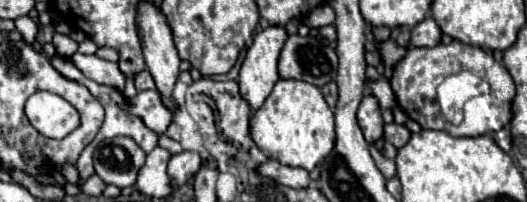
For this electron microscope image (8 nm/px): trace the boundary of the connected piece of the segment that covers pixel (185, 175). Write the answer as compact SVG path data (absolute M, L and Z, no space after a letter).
M183 150L183 152L171 156L167 172L173 178L175 186L183 186L193 174L197 174L197 170L201 168L201 164L203 164L203 160L201 160L199 152Z

